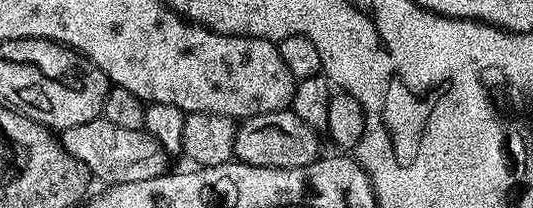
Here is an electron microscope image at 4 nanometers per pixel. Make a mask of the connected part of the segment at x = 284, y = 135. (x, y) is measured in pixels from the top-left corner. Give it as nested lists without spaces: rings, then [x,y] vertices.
[[[292,110],[268,112],[240,121],[234,155],[243,164],[256,168],[302,168],[311,166],[322,155],[319,133],[307,126]]]

